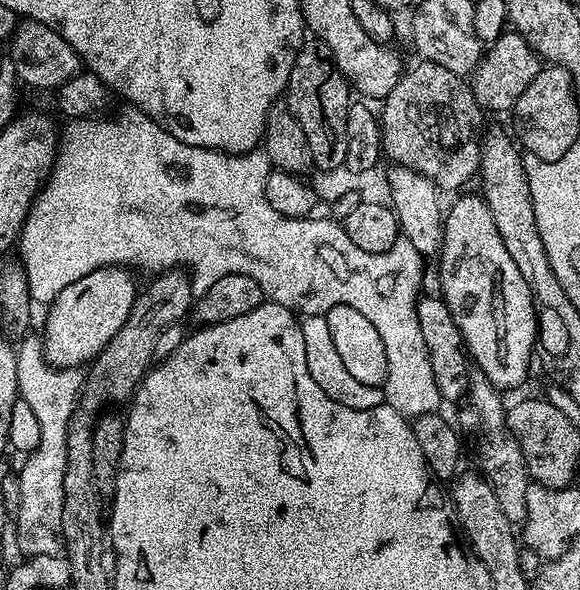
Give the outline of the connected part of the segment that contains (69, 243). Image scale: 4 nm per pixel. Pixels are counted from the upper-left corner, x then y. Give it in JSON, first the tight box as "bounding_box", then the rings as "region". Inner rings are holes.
{"bounding_box":[18,107,441,419],"region":[[[124,107],[117,117],[78,117],[67,124],[56,146],[56,162],[48,172],[44,188],[36,194],[18,238],[19,264],[26,275],[28,294],[37,306],[51,305],[62,287],[70,287],[74,279],[82,279],[82,275],[107,265],[145,269],[148,275],[183,267],[201,290],[211,287],[222,275],[250,275],[262,287],[267,300],[297,315],[325,314],[335,304],[349,304],[362,311],[378,329],[385,348],[388,372],[382,388],[387,405],[409,419],[441,408],[438,383],[434,383],[434,371],[430,371],[418,323],[416,303],[426,261],[414,249],[414,243],[397,239],[386,251],[371,253],[354,247],[343,224],[332,217],[278,215],[266,203],[266,179],[270,172],[267,153],[233,155],[182,143],[182,139],[174,139],[157,121],[135,107]]]}

